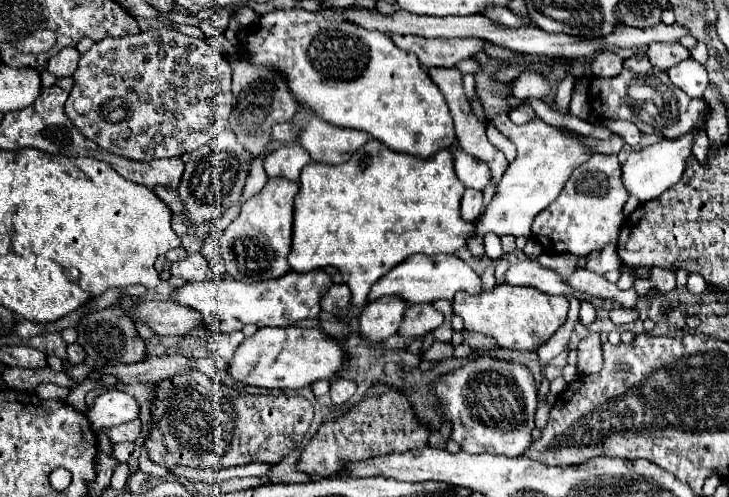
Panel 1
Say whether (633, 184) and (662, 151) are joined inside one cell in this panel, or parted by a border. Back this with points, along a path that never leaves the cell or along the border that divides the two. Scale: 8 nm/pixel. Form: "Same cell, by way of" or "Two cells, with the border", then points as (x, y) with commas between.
Same cell, by way of (647, 168)

